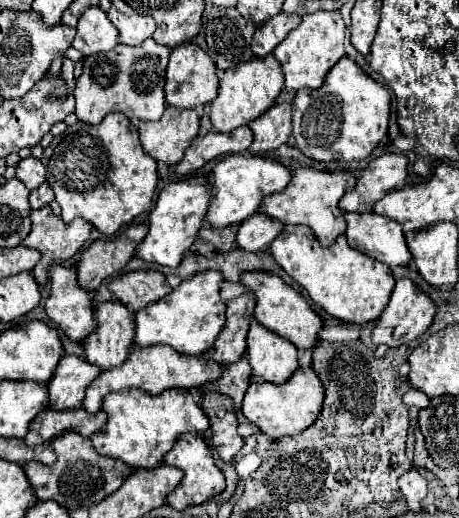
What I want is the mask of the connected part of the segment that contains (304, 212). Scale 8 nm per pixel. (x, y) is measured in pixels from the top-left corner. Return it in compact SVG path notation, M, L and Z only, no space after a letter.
M298 169L282 193L274 193L262 201L260 211L282 221L284 225L308 225L314 229L318 241L326 247L346 231L346 219L338 203L348 189L354 189L356 177L352 173L324 173L314 169Z

